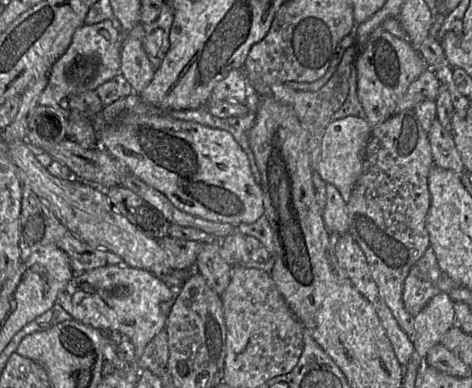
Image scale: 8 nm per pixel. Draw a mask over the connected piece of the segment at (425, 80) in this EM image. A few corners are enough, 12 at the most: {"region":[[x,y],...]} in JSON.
{"region":[[431,69],[414,80],[392,115],[435,100],[440,81]]}

